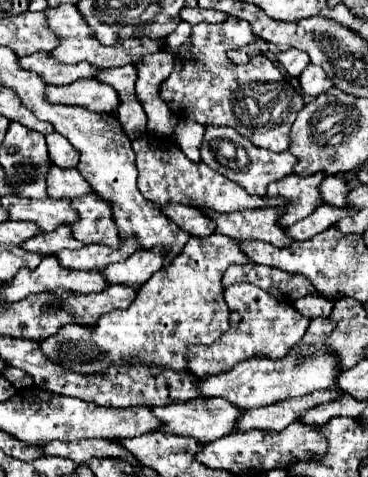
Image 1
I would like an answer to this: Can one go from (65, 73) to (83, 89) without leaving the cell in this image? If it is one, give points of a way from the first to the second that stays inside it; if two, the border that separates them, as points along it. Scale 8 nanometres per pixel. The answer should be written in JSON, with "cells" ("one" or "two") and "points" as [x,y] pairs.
{"cells":"two","points":[[46,85],[67,85],[72,84],[73,82],[76,82],[80,79],[89,79],[95,77]]}

